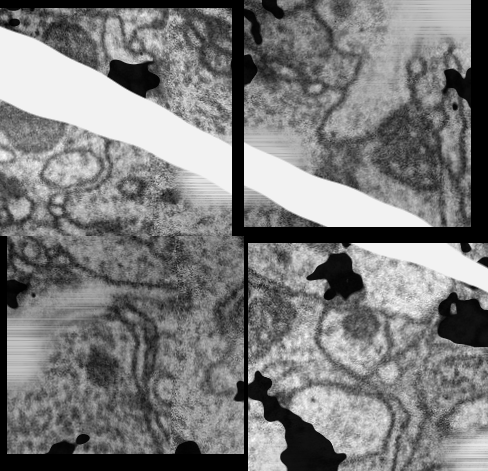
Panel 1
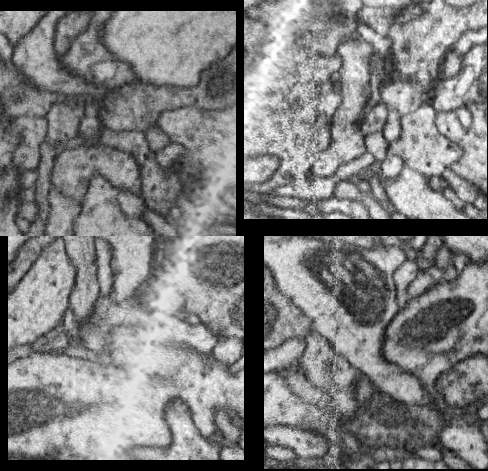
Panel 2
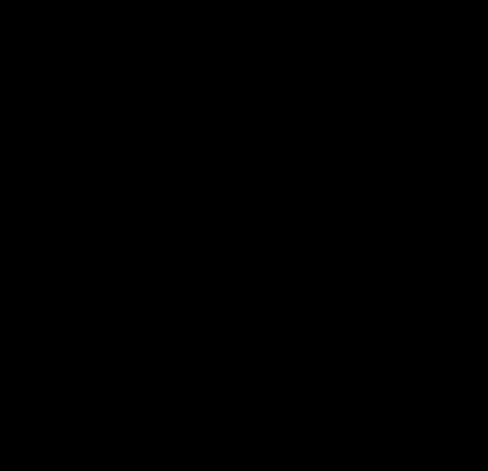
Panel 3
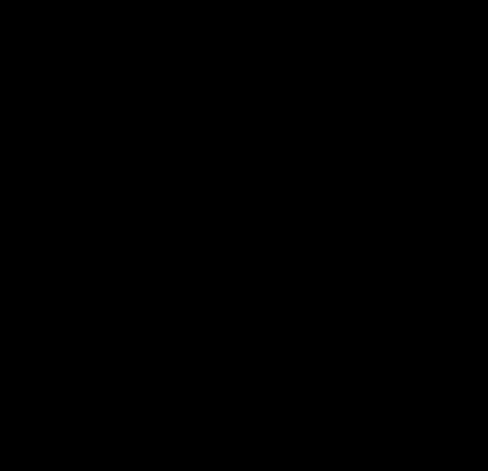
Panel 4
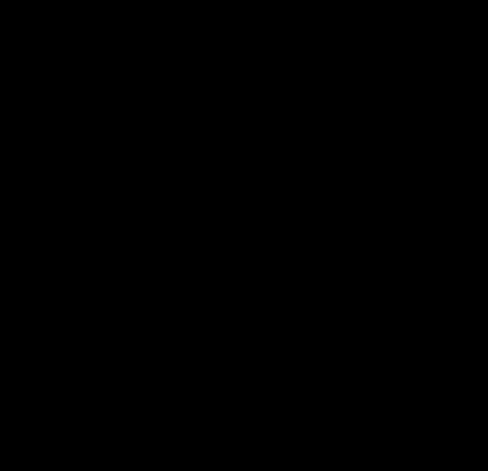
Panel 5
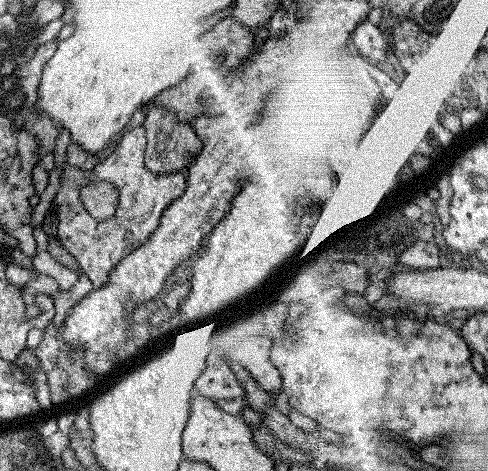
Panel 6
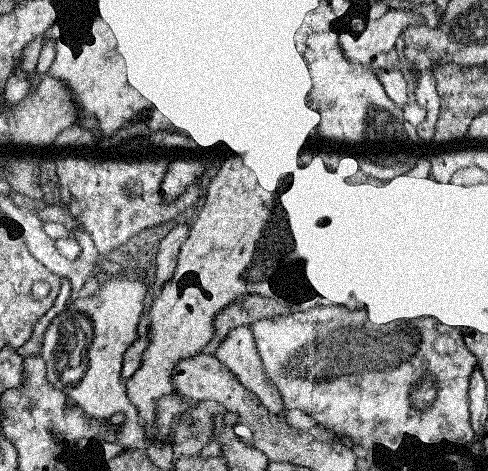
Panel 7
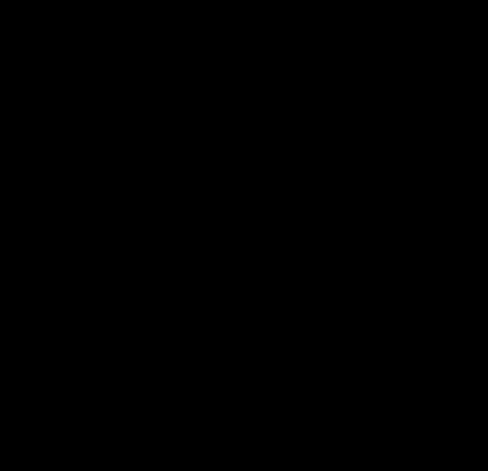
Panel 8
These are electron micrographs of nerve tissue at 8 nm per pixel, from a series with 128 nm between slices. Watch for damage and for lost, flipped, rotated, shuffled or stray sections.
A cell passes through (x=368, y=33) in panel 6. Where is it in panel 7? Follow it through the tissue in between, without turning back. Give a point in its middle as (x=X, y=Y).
(x=393, y=79)

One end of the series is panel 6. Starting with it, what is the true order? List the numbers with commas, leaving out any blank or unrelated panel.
6, 7, 2, 1

